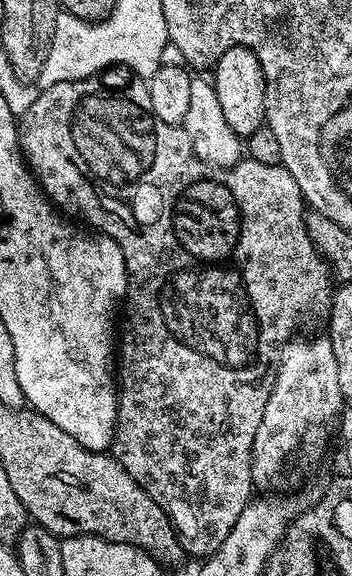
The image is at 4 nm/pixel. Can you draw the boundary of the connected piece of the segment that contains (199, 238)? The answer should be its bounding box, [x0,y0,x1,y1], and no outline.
[18,68,334,560]

